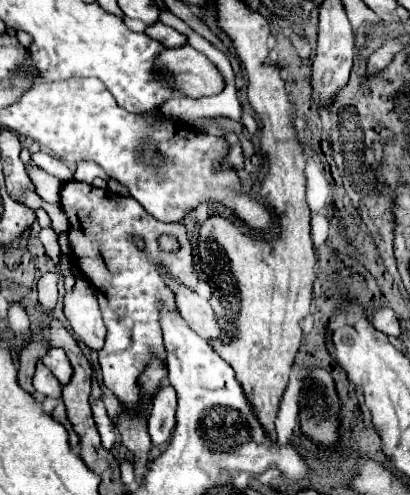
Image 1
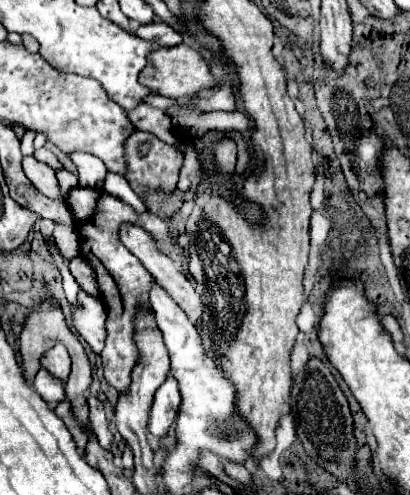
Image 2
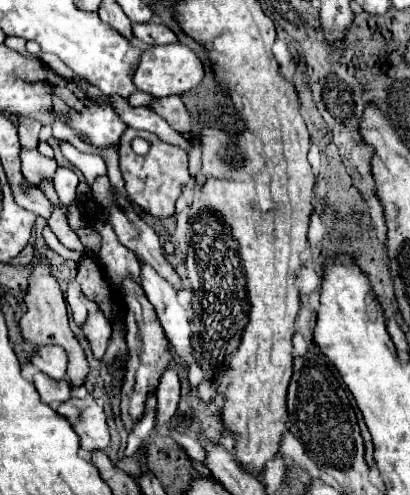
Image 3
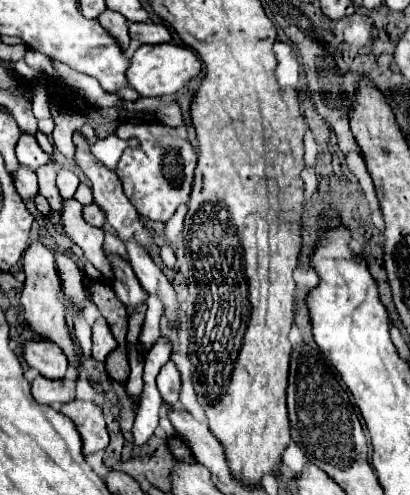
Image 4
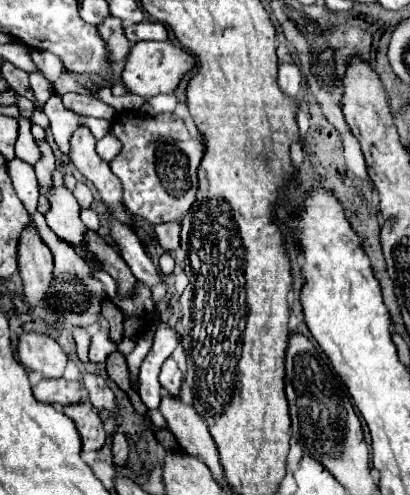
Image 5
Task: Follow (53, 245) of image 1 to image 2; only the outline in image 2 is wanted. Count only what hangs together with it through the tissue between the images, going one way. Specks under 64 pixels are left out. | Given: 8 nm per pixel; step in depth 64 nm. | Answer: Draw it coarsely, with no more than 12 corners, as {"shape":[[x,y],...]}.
{"shape":[[48,244],[62,275],[68,302],[80,307],[77,300],[80,287],[70,273],[67,262],[54,246]]}

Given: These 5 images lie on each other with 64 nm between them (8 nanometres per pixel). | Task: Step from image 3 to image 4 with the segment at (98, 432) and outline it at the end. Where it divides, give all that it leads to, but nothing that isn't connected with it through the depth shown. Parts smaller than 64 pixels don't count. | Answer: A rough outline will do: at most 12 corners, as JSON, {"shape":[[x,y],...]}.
{"shape":[[72,400],[60,408],[82,436],[82,452],[108,446],[102,410]]}

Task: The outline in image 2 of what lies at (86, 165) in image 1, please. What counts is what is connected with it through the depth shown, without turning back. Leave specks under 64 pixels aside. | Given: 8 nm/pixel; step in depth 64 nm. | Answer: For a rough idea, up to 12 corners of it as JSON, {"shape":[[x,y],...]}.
{"shape":[[72,152],[80,186],[94,188],[106,178],[98,156]]}

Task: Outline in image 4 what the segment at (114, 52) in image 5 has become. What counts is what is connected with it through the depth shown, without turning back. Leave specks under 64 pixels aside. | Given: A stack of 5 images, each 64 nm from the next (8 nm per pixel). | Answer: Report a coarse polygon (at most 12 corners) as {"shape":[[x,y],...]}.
{"shape":[[106,10],[98,16],[102,28],[128,48],[128,22],[124,16]]}

